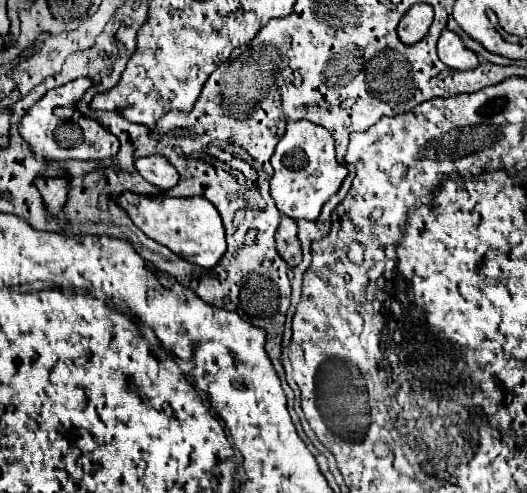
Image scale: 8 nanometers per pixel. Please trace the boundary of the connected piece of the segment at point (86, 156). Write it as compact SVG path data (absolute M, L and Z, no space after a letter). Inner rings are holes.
M78 78L64 86L52 88L22 120L22 138L36 150L38 158L44 162L48 160L108 160L116 156L118 150L118 138L108 132L100 122L82 116L82 112L76 108L78 100L84 96L84 92L92 86L90 78ZM62 92L62 96L58 96Z

